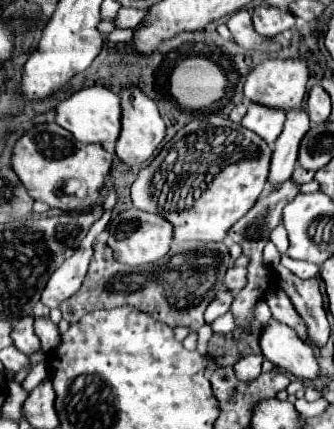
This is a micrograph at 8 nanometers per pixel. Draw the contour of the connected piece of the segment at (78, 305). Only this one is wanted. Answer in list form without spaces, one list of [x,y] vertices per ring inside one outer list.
[[[97,240],[93,244],[93,258],[89,272],[85,276],[85,282],[77,294],[73,294],[69,300],[61,304],[63,318],[69,324],[75,324],[83,314],[99,308],[117,308],[117,306],[133,306],[141,312],[151,314],[159,322],[175,328],[175,326],[187,326],[189,330],[197,330],[203,326],[203,312],[207,304],[215,298],[215,294],[223,288],[223,276],[229,266],[229,252],[225,244],[217,244],[213,252],[209,252],[217,262],[207,266],[189,266],[187,258],[183,268],[185,272],[177,272],[177,264],[171,262],[171,258],[163,258],[159,262],[147,264],[145,268],[127,268],[123,264],[117,264],[113,258],[111,248]]]

